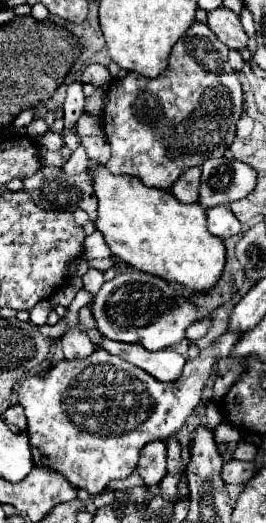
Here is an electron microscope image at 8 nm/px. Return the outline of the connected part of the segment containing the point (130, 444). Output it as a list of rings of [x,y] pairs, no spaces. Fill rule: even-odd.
[[[224,332],[198,358],[186,362],[182,376],[174,384],[154,380],[148,372],[112,356],[104,348],[96,348],[86,360],[60,360],[46,372],[28,376],[20,384],[18,402],[28,420],[28,442],[34,466],[60,472],[74,488],[82,488],[94,496],[112,480],[128,478],[136,468],[140,450],[148,442],[166,440],[180,430],[200,404],[214,364],[218,358],[230,356],[240,338],[240,332]],[[116,406],[124,412],[116,414]]]

